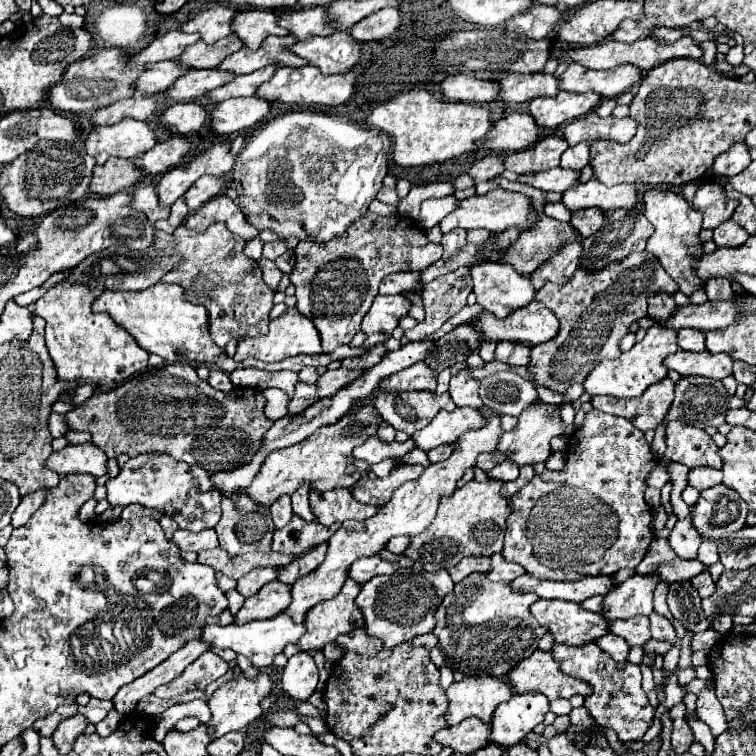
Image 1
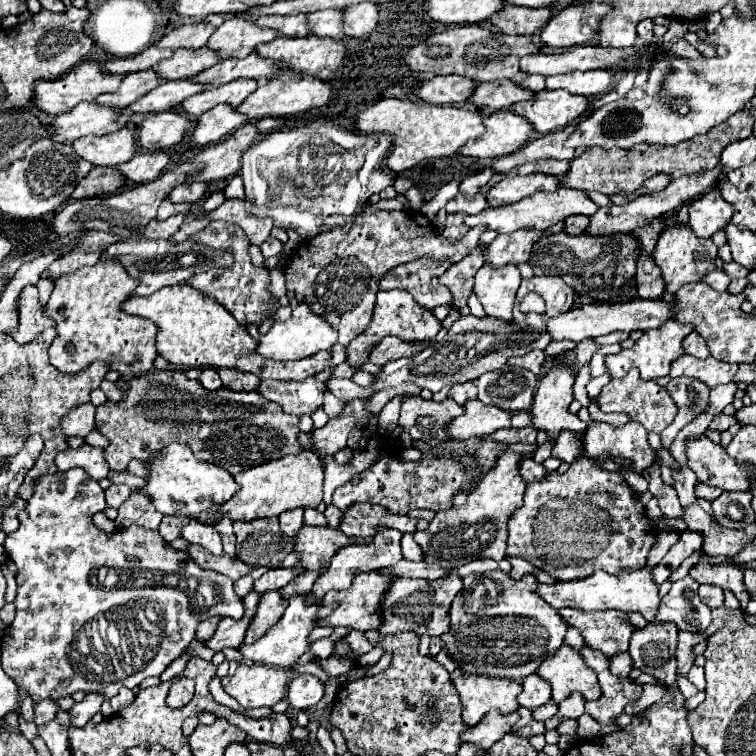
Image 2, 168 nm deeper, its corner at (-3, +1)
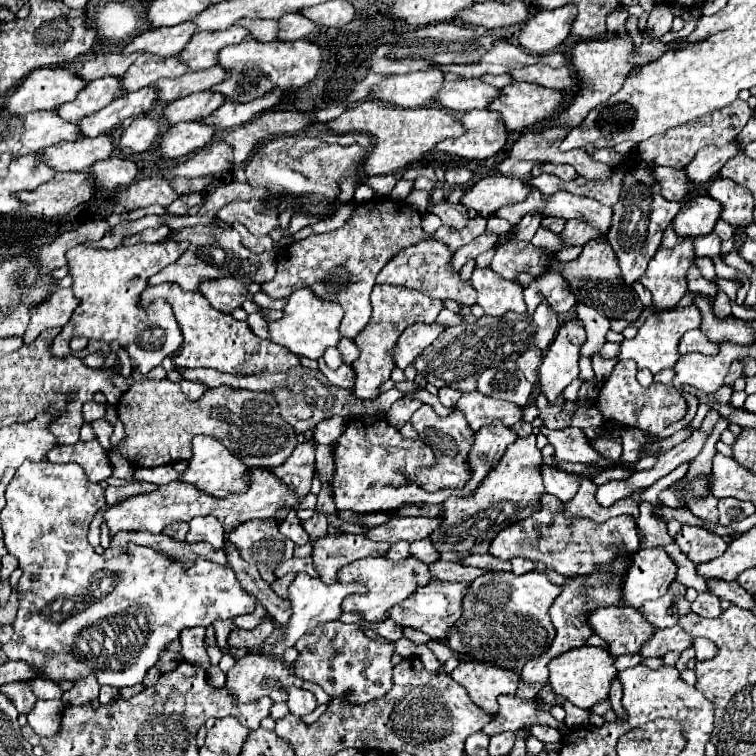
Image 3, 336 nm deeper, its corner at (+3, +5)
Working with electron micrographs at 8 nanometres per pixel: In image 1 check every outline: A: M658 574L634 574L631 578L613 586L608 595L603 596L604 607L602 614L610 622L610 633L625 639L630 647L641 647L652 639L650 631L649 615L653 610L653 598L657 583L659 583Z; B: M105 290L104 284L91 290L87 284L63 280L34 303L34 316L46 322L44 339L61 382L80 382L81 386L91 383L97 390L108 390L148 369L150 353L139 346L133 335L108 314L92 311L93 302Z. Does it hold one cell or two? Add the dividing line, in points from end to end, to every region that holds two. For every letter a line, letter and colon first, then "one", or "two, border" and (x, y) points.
A: two, border (648, 616), (637, 614), (628, 618), (616, 618), (610, 622)
B: one

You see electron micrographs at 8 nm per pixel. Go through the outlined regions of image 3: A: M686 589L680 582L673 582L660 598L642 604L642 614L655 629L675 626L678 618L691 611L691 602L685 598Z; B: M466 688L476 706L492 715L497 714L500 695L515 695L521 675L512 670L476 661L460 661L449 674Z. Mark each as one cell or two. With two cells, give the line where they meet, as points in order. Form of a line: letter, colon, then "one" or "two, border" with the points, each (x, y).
A: one
B: one

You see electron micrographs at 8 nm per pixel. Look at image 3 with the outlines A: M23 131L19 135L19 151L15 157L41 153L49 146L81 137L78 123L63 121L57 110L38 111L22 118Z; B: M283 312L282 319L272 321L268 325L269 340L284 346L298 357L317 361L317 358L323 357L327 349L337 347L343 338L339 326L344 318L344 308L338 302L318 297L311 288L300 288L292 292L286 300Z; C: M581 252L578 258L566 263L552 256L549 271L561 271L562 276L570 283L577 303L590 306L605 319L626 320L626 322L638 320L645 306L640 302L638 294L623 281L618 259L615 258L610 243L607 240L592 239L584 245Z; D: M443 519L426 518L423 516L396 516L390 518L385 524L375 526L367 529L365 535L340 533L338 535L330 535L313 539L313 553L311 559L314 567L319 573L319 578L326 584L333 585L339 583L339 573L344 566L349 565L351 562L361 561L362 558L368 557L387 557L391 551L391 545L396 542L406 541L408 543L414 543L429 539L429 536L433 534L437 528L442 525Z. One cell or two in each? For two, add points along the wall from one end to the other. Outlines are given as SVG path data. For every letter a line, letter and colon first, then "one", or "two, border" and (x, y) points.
A: one
B: one
C: one
D: two, border (364, 535), (371, 539), (391, 544)

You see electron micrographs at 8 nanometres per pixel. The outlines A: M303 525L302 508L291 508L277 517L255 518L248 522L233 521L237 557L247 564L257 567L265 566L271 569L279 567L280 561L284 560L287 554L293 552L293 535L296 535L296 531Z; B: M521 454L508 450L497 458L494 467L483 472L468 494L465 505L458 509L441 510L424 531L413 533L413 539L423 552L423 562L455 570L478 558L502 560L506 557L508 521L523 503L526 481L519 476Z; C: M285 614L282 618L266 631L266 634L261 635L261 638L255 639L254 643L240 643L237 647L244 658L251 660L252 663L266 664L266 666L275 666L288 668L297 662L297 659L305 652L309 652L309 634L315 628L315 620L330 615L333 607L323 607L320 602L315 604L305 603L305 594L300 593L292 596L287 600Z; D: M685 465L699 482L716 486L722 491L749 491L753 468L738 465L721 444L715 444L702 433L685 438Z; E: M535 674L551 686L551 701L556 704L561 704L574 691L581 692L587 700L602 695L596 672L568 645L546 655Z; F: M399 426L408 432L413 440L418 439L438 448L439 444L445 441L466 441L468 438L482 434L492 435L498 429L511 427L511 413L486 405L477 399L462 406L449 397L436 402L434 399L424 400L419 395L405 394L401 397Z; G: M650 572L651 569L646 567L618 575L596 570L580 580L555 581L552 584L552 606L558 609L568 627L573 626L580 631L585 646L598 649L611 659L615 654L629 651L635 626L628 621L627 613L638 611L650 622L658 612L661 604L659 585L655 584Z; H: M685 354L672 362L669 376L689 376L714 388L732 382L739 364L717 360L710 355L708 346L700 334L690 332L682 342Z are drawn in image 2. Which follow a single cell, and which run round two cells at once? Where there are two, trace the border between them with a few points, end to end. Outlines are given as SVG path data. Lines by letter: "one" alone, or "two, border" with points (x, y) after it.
A: two, border (277, 516), (279, 530), (292, 537)
B: one
C: one
D: one
E: one
F: two, border (463, 406), (463, 412), (454, 417), (443, 428), (443, 432), (449, 440)
G: two, border (558, 609), (562, 606), (585, 610), (614, 608), (626, 613)
H: two, border (685, 353), (698, 358), (710, 356)

